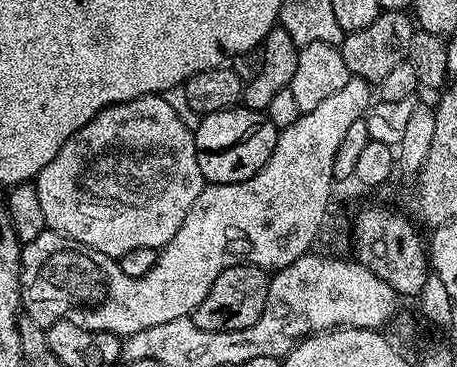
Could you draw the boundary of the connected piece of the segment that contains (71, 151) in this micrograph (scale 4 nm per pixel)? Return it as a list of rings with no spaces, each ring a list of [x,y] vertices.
[[[155,94],[141,96],[123,104],[108,106],[100,114],[96,114],[96,118],[92,118],[92,122],[88,122],[83,128],[76,130],[76,134],[72,134],[72,138],[68,138],[68,142],[64,142],[64,146],[60,146],[60,154],[56,154],[56,158],[52,158],[52,162],[48,162],[48,166],[44,166],[44,170],[40,170],[40,174],[36,178],[36,187],[40,194],[40,207],[49,231],[59,232],[62,236],[72,238],[92,250],[100,250],[100,254],[115,258],[128,254],[128,250],[140,250],[140,246],[159,250],[165,248],[166,243],[176,234],[176,230],[180,230],[184,218],[188,218],[188,210],[192,210],[196,198],[200,198],[203,188],[208,183],[200,174],[200,162],[196,158],[196,146],[191,125],[186,125],[178,117],[177,110],[166,99],[165,95]]]

